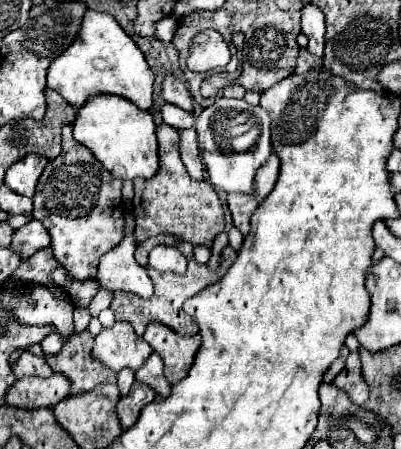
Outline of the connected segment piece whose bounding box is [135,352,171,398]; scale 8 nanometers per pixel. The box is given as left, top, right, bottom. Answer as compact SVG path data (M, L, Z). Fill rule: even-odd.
M153 352L151 356L149 356L149 360L135 372L135 378L139 380L139 382L145 382L145 384L149 384L159 396L169 396L169 392L171 392L171 386L169 386L169 382L165 380L165 376L163 376L163 362L161 362L161 358L157 356L157 352Z

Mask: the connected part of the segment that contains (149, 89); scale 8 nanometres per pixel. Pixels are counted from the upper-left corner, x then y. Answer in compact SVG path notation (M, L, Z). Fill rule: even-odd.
M97 10L85 12L73 46L61 52L47 70L47 86L59 92L73 106L81 106L87 96L109 92L131 100L143 110L149 110L153 102L153 80L155 76L135 42L123 32L111 14Z

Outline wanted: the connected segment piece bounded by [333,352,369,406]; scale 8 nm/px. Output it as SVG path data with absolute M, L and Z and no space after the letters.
M351 352L347 356L347 364L345 368L335 376L333 384L341 390L345 390L349 394L349 398L363 406L367 400L369 400L369 386L363 378L363 372L361 372L361 360L359 360L359 352Z

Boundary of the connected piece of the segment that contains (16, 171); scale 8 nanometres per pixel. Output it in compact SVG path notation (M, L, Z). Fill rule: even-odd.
M29 154L21 160L17 160L5 174L5 184L21 194L21 196L33 196L35 194L35 184L43 172L47 164L47 158L39 156L39 154Z

